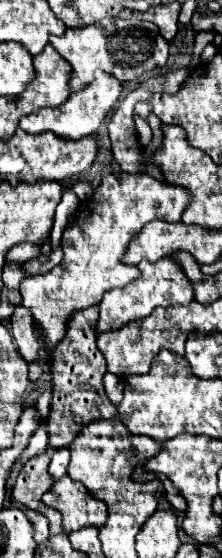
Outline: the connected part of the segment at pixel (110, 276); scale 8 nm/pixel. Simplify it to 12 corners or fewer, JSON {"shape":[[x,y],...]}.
{"shape":[[111,172],[63,230],[61,264],[21,282],[49,362],[71,312],[141,276],[123,262],[187,188]]}

